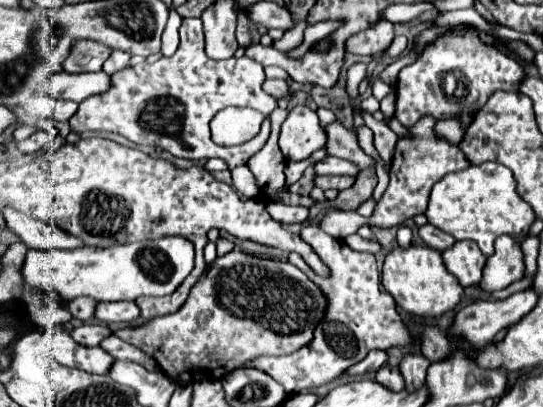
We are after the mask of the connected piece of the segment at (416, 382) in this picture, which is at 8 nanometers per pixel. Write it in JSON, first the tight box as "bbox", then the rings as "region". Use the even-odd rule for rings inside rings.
{"bbox":[399,355,429,391],"region":[[[405,355],[399,363],[399,371],[405,377],[405,389],[417,391],[425,383],[425,371],[429,367],[429,359],[423,355]]]}

